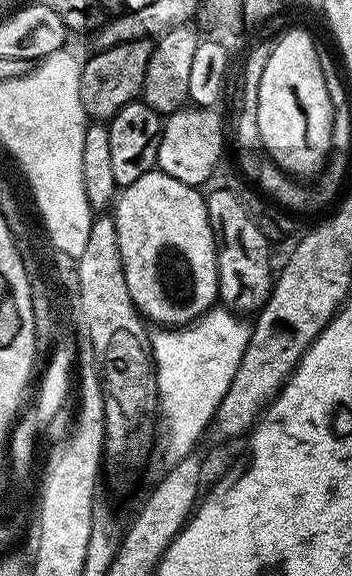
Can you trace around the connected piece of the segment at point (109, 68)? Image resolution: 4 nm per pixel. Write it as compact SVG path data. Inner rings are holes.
M148 39L123 41L120 45L93 52L93 57L83 62L80 70L80 98L89 118L100 123L107 122L122 107L141 96L152 46L153 42Z

